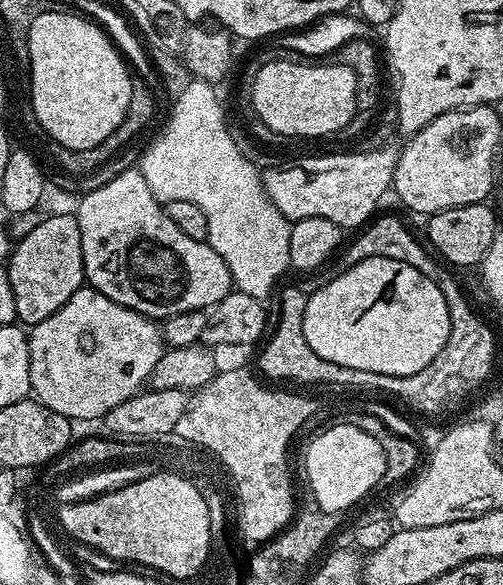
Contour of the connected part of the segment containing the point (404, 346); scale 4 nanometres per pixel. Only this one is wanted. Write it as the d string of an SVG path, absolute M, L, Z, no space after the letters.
M367 254L364 260L344 270L307 297L305 306L305 342L309 342L313 354L321 354L337 366L349 366L353 370L365 370L386 376L408 376L425 370L445 346L449 338L451 319L445 294L435 280L429 279L421 270L400 260Z

